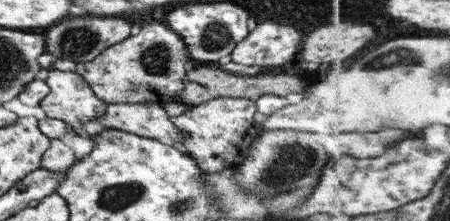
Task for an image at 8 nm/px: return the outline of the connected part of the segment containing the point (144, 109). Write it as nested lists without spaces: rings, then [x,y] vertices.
[[[158,103],[107,105],[105,114],[95,122],[104,128],[157,140],[185,153],[181,146],[183,134],[179,129],[175,129],[169,116]]]

